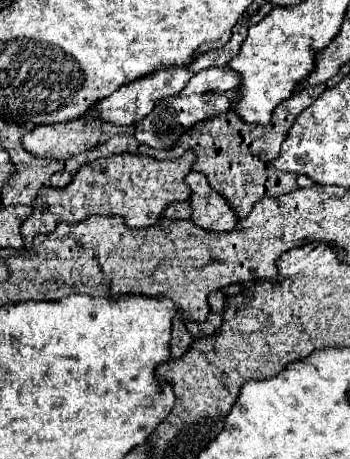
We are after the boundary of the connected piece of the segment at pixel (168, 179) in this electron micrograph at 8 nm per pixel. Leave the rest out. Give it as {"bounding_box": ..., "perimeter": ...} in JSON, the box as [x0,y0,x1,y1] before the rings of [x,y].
{"bounding_box":[22,151,192,247],"perimeter":[[[186,151],[180,159],[166,161],[124,153],[88,163],[80,167],[80,173],[76,173],[66,187],[48,187],[44,191],[38,191],[32,215],[22,223],[24,247],[30,247],[36,235],[52,233],[62,221],[78,223],[88,215],[120,215],[126,219],[128,227],[154,225],[168,203],[190,199],[190,189],[184,185],[184,177],[192,169],[192,163],[192,151]]]}

